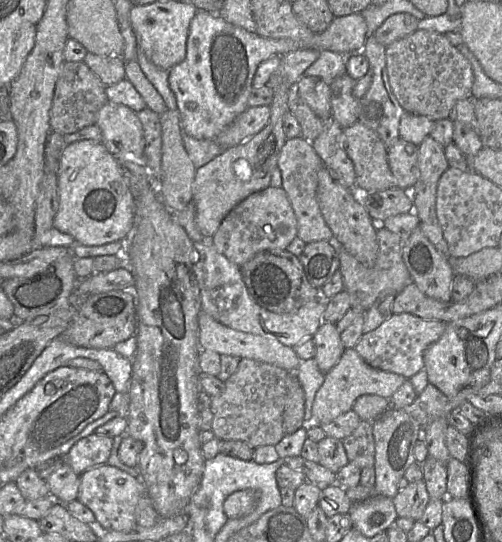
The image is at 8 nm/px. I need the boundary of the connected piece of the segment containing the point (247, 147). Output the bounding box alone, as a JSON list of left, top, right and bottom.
[193,71,291,237]

